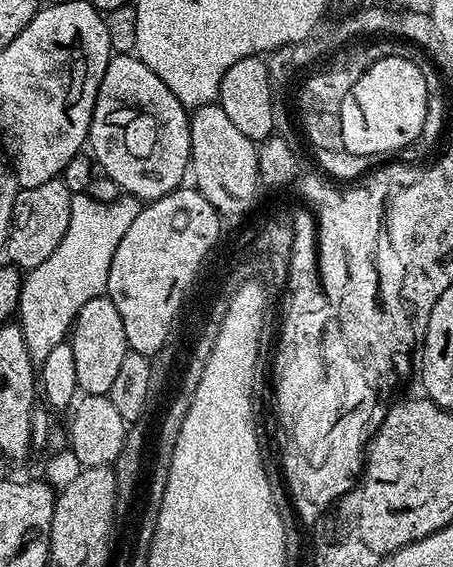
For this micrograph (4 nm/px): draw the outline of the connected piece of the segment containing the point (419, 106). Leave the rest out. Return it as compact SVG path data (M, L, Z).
M406 55L383 57L371 65L353 82L351 89L341 102L341 138L343 150L357 155L371 155L382 158L386 152L399 152L407 148L427 126L427 87L418 63L406 60Z

